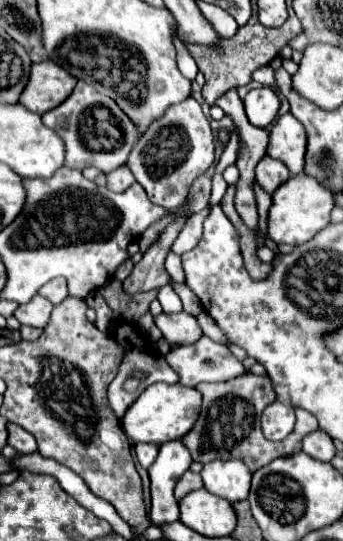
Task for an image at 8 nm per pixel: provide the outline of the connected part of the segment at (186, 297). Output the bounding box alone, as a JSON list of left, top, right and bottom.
[170,281,202,317]

